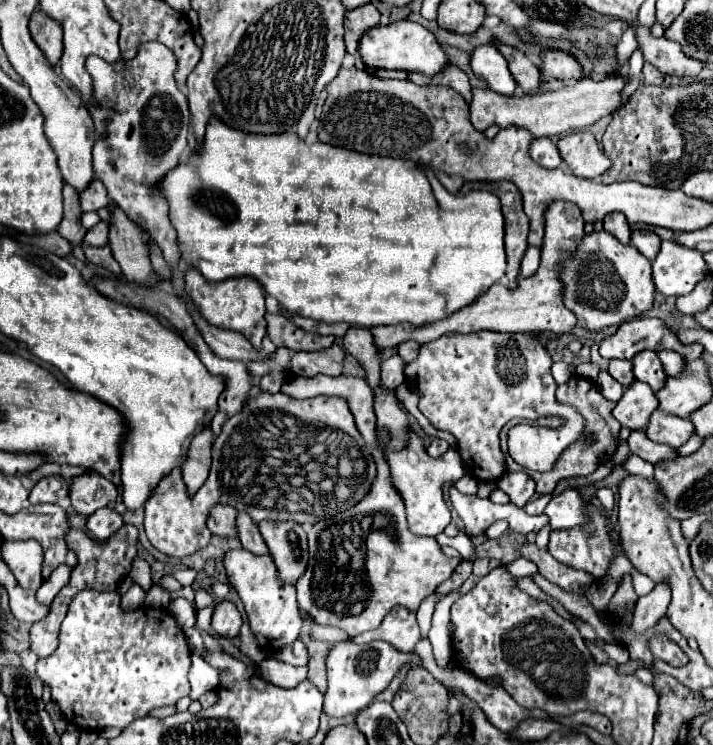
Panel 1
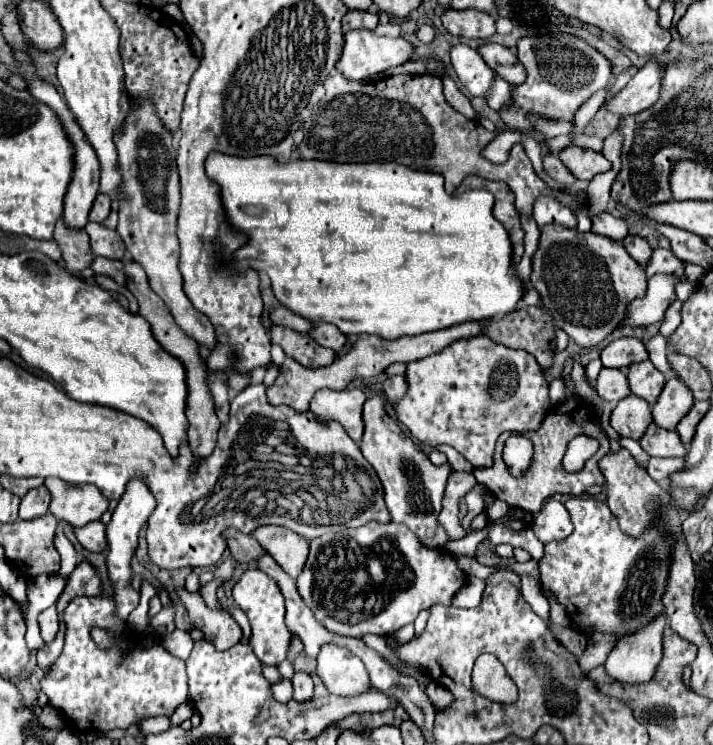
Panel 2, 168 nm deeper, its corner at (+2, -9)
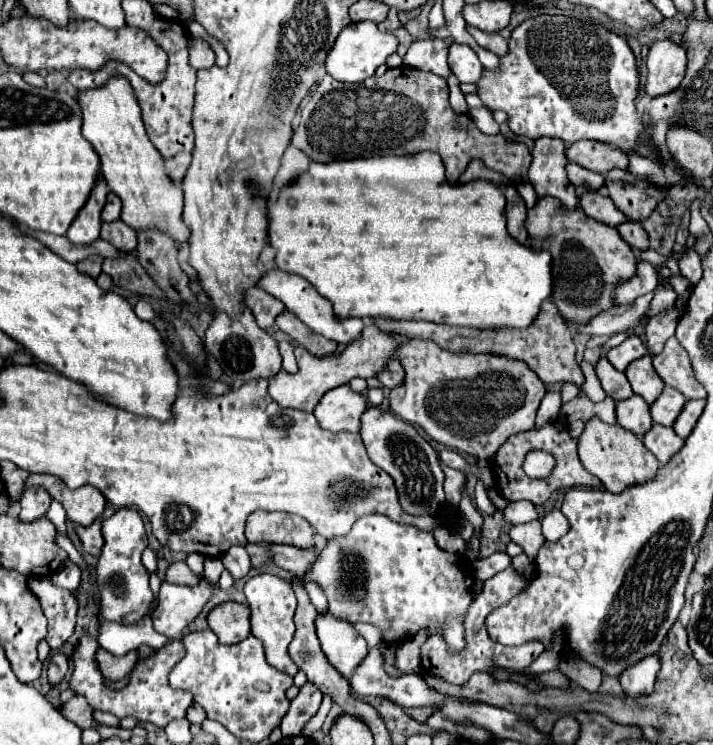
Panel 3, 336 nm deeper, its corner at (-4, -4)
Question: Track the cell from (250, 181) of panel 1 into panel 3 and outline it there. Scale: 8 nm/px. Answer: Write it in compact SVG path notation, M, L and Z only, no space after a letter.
M431 152L413 156L371 156L357 160L339 160L329 164L313 162L305 174L293 186L281 188L275 204L269 204L269 240L277 250L277 268L291 274L299 274L313 284L313 288L331 300L337 316L341 318L375 318L385 316L393 320L425 320L449 326L471 326L471 328L521 328L529 326L543 300L551 298L551 254L547 250L535 250L531 244L519 244L507 234L505 228L505 198L503 192L489 180L471 180L467 183L451 184L445 177L441 158Z

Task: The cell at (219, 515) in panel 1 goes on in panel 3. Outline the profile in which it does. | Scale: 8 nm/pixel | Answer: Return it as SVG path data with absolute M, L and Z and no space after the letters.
M317 542L315 548L311 550L299 550L295 546L281 546L281 544L271 544L269 552L271 558L277 566L281 566L283 570L293 572L295 576L303 578L303 574L307 574L307 568L311 568L311 562L315 562L315 558L319 556L319 552L323 550L323 542Z

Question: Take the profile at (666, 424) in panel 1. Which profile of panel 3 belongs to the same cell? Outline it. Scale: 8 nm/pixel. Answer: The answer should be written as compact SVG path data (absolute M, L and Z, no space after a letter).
M653 424L651 430L645 434L643 438L643 444L655 454L655 458L661 462L661 464L667 464L671 460L671 456L681 450L683 446L683 438L679 438L673 428L667 428L667 426L659 426L659 424Z

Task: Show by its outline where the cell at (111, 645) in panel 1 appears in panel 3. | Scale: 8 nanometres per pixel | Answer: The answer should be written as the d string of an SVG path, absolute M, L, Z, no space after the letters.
M83 636L79 640L79 646L75 648L75 652L71 656L71 660L75 664L75 670L73 670L71 684L69 684L77 694L85 696L95 710L111 712L117 718L133 716L139 722L151 722L151 724L155 724L159 728L165 728L171 720L185 718L187 708L193 704L193 696L189 692L185 692L185 690L173 690L169 686L169 680L167 680L169 672L175 668L175 664L185 654L185 646L183 646L181 640L175 640L175 642L167 644L167 646L163 646L161 650L157 650L155 656L151 656L151 658L147 658L143 662L137 662L129 684L119 692L113 692L103 684L103 676L97 670L97 662L95 662L95 652L97 650L99 650L99 644L97 644L95 638Z

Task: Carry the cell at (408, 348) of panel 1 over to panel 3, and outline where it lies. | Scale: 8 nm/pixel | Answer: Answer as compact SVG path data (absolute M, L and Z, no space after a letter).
M391 358L391 360L385 364L385 368L377 372L377 380L379 380L381 386L385 386L385 388L395 388L395 386L399 386L399 384L403 382L403 374L405 374L405 372L403 372L399 360L397 360L397 358Z

